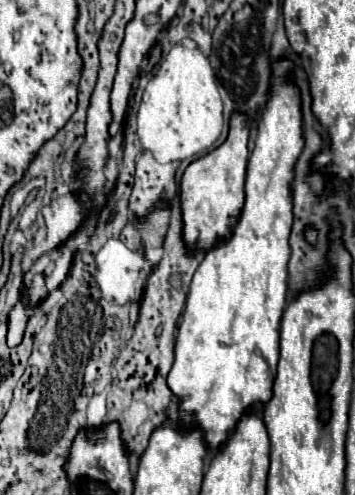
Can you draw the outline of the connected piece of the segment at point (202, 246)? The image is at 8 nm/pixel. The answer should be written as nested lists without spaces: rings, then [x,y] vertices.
[[[235,111],[231,115],[229,135],[223,141],[223,145],[219,145],[205,157],[195,159],[185,169],[181,179],[181,211],[183,211],[183,223],[185,223],[183,239],[191,251],[207,251],[209,247],[213,247],[213,239],[217,239],[217,235],[225,235],[225,231],[229,231],[229,219],[233,219],[233,215],[241,211],[241,203],[245,201],[245,167],[249,159],[249,135],[251,135],[249,117],[245,113]]]

